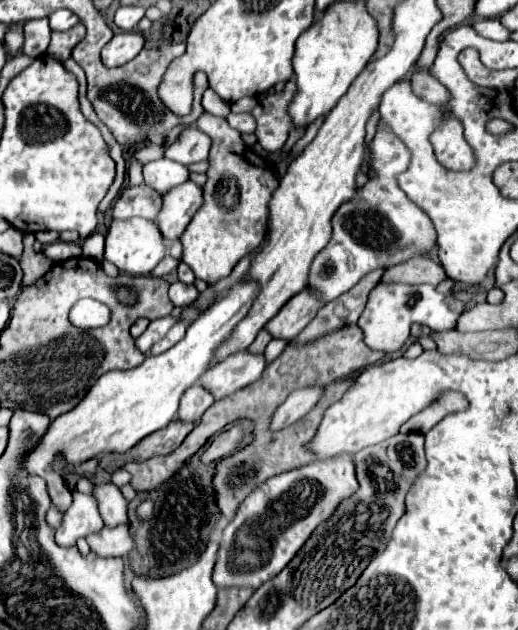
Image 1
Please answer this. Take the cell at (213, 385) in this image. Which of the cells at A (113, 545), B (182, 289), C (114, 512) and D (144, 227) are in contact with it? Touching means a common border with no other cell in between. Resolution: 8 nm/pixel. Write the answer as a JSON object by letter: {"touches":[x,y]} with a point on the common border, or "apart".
{"A":"apart","B":"apart","C":"apart","D":"apart"}

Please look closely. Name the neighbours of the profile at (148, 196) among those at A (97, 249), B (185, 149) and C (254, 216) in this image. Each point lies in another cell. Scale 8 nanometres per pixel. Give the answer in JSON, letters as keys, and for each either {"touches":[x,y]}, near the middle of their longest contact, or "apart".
{"A":"apart","B":"apart","C":"apart"}

